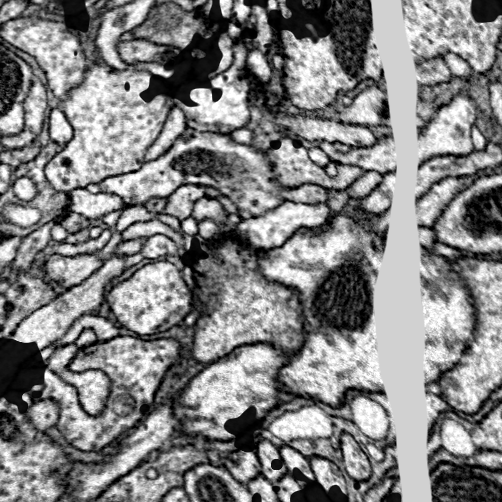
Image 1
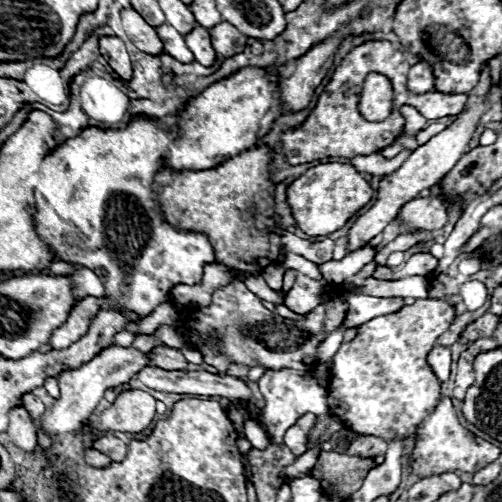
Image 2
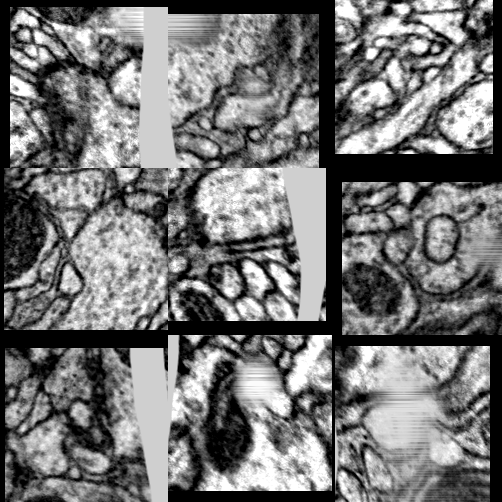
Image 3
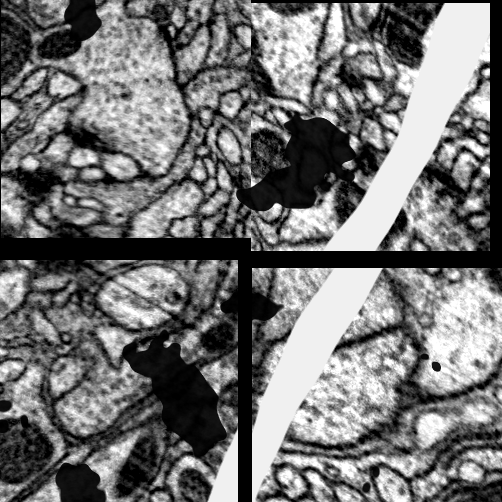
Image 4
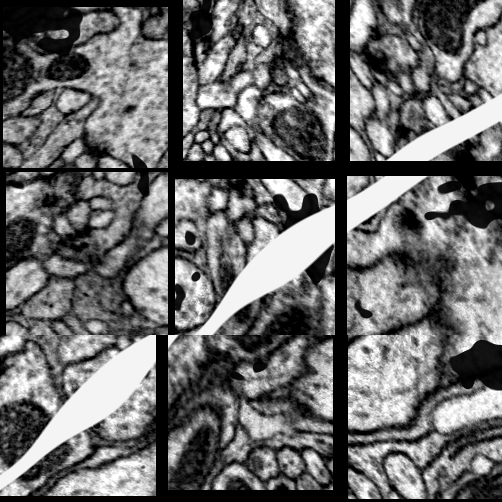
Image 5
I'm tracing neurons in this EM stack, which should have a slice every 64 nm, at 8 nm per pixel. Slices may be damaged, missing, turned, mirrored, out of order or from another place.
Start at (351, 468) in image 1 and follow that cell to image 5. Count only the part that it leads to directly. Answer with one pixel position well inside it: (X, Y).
(405, 475)

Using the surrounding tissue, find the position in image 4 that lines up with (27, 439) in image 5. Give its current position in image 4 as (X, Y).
(18, 453)

